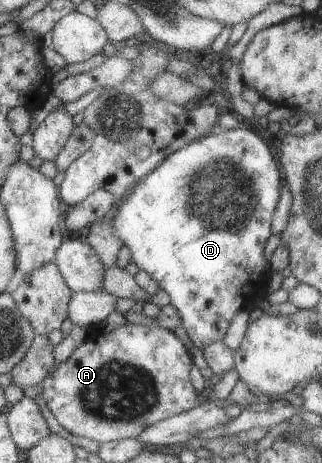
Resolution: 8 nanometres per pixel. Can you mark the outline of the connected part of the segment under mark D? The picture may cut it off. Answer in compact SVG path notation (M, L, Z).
M245 127L221 131L217 134L210 134L206 137L191 141L184 147L171 153L162 163L159 163L148 175L142 176L136 185L129 191L129 194L118 201L112 215L112 233L122 241L122 245L128 247L132 253L132 261L139 269L146 271L154 281L171 297L176 309L180 311L182 326L186 329L188 337L196 347L208 347L209 343L223 341L232 319L250 298L257 300L263 289L268 285L268 272L271 266L264 257L264 245L271 235L271 221L276 205L280 199L280 171L272 156L270 147L262 141L254 131Z

